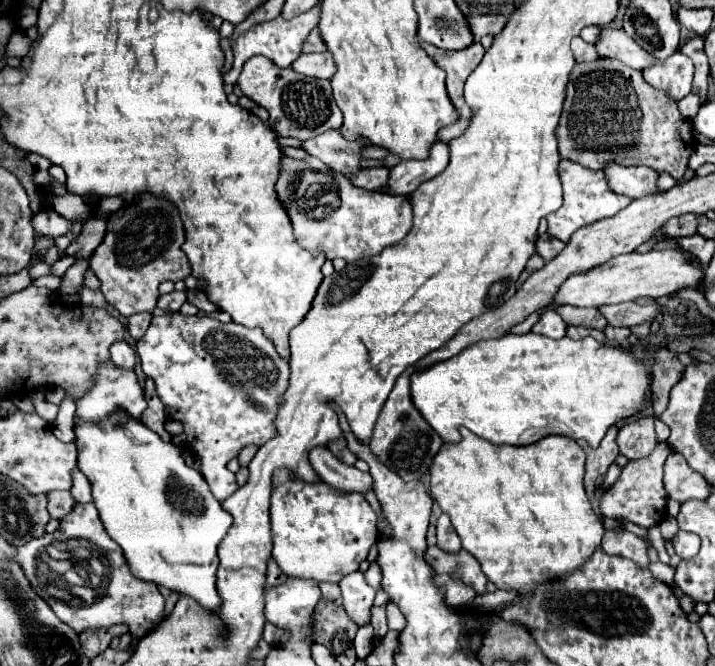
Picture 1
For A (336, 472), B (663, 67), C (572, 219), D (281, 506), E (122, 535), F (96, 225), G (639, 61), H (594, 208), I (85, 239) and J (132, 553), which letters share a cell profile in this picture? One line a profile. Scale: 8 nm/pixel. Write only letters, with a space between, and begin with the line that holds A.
A
B
C H
D
E J
F I
G

